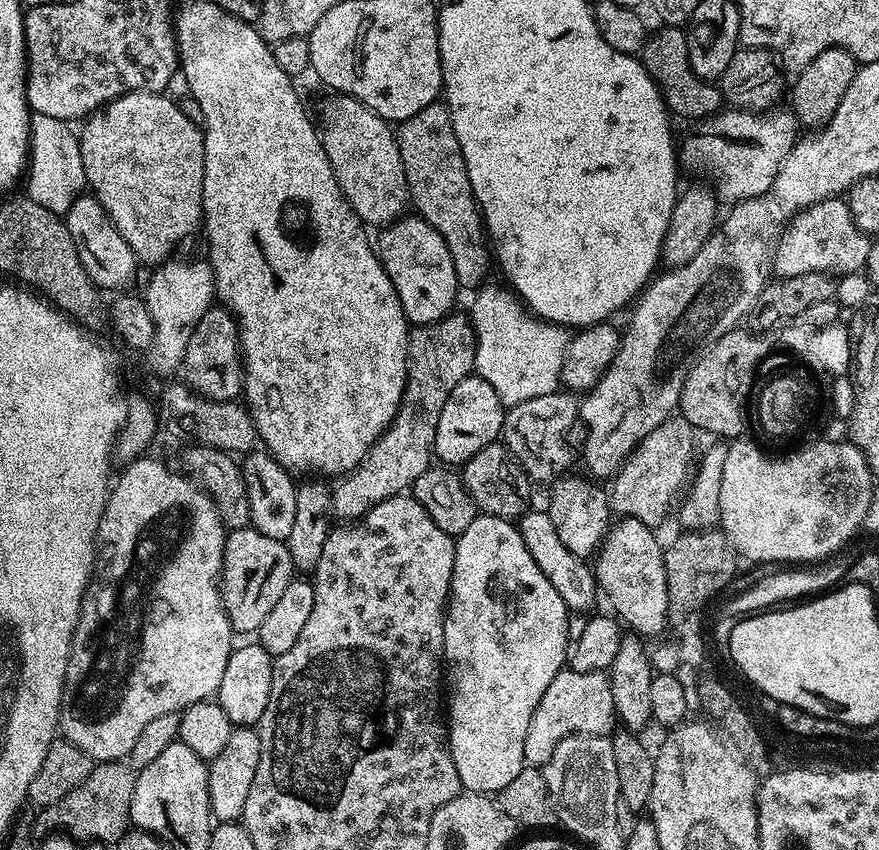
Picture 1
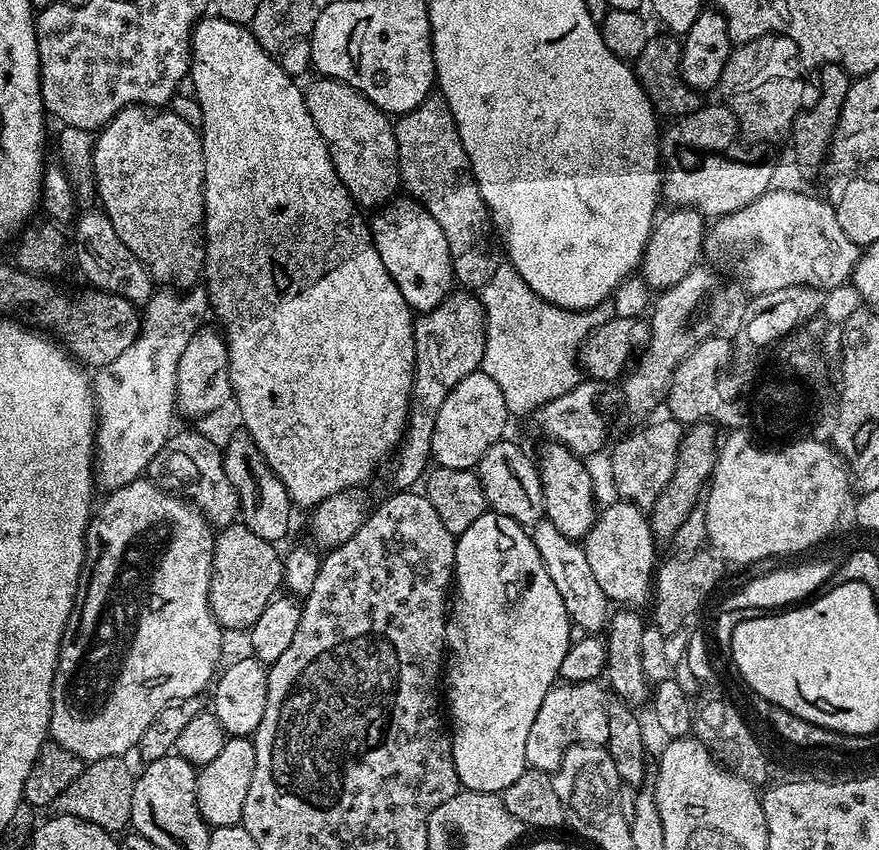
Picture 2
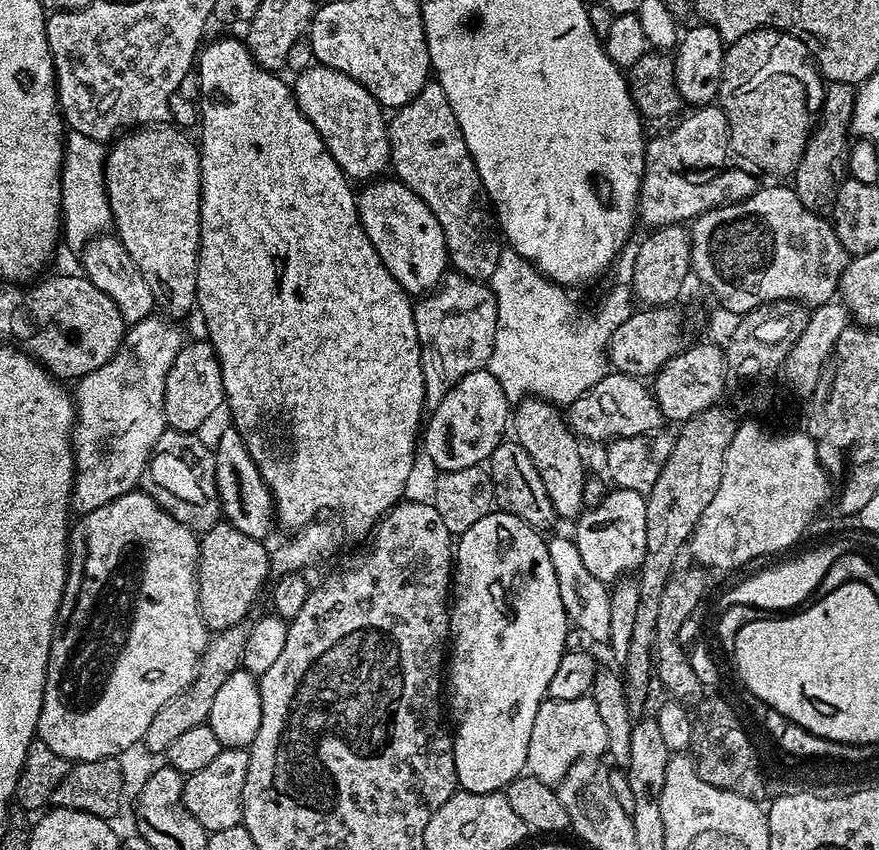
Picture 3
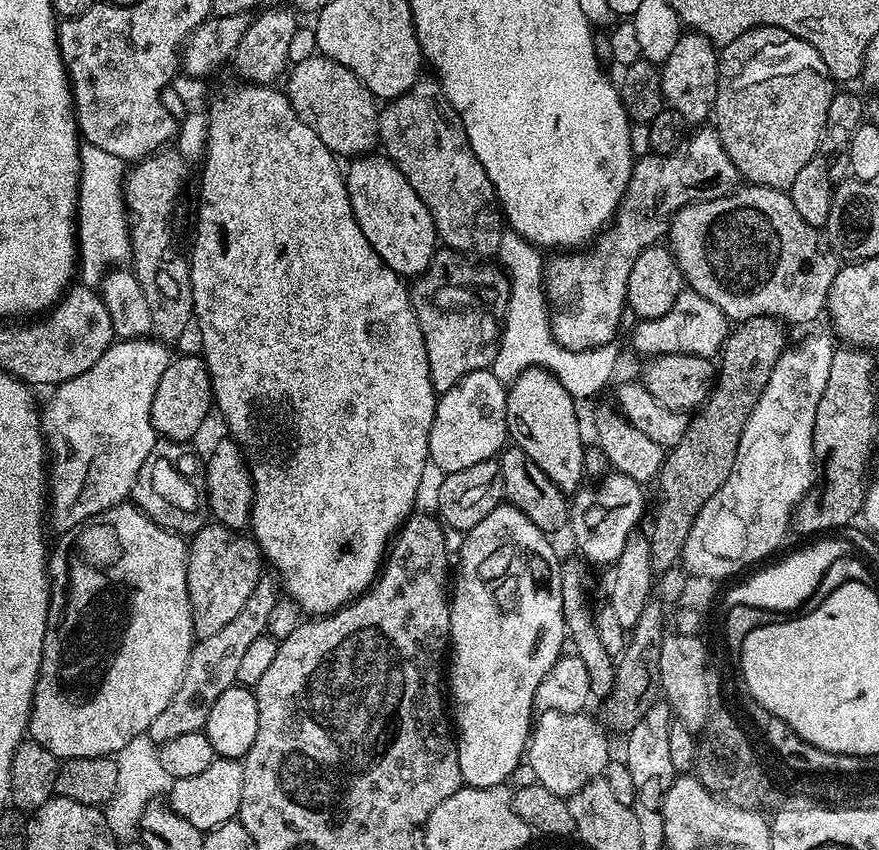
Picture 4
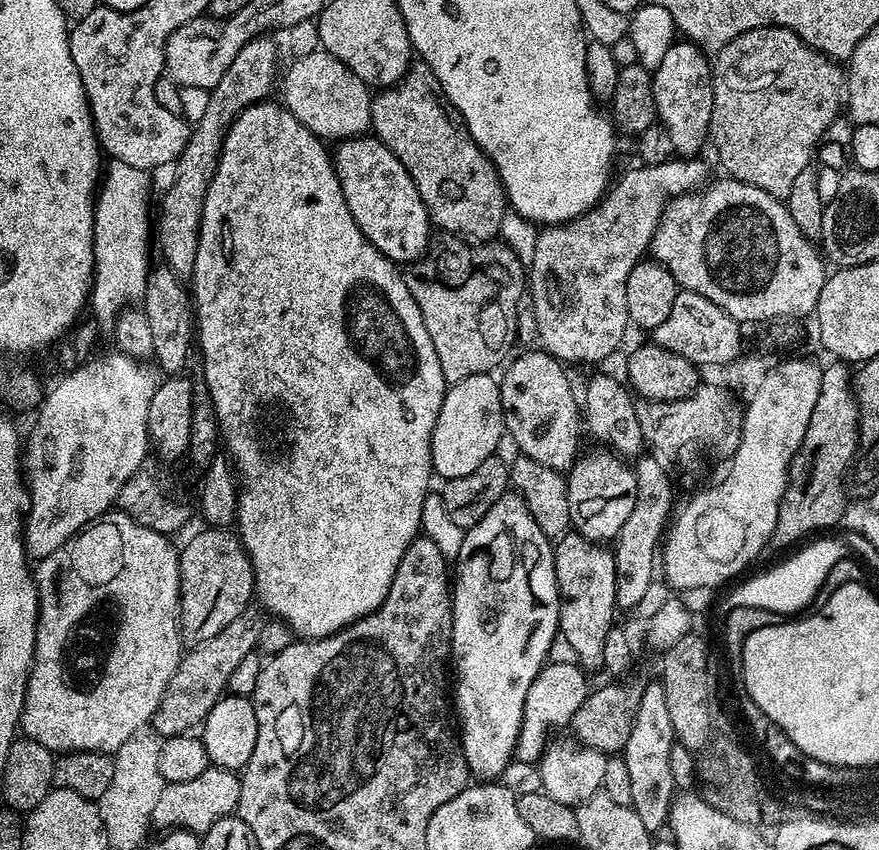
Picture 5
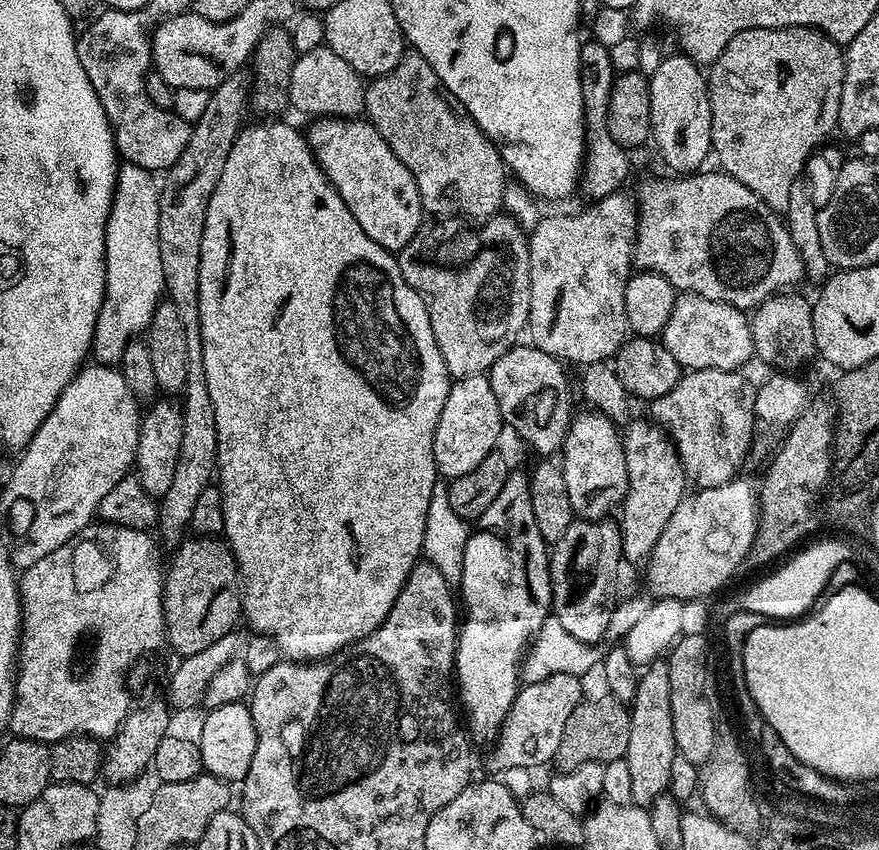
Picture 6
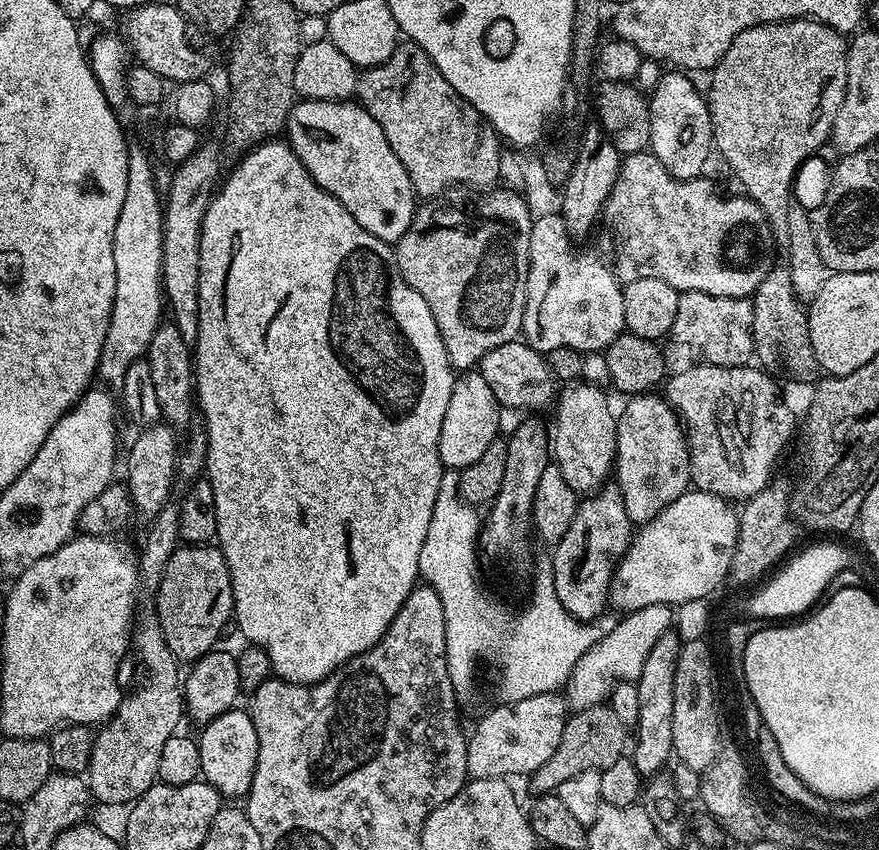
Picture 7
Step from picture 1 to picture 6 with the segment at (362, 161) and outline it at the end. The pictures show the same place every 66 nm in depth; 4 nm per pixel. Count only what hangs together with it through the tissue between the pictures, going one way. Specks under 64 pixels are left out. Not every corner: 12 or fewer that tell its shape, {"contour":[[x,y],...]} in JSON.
{"contour":[[321,46],[299,53],[289,105],[308,118],[364,112],[360,73]]}

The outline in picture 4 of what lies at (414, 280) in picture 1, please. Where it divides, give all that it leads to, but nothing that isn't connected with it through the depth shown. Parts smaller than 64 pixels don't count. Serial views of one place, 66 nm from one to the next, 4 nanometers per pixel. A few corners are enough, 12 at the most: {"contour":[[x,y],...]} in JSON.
{"contour":[[383,154],[346,168],[366,242],[401,278],[438,251],[436,224]]}

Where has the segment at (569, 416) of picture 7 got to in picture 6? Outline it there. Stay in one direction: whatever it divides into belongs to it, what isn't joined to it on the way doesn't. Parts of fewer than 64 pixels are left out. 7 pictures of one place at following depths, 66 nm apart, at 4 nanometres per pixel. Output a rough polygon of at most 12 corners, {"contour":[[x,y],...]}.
{"contour":[[595,410],[572,417],[559,466],[573,513],[602,520],[628,492],[624,442]]}

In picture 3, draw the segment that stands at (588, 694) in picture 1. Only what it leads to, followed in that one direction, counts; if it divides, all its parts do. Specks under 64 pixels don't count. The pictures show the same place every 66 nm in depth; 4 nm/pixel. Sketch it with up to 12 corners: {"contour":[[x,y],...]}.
{"contour":[[591,695],[540,701],[527,771],[556,786],[607,753]]}

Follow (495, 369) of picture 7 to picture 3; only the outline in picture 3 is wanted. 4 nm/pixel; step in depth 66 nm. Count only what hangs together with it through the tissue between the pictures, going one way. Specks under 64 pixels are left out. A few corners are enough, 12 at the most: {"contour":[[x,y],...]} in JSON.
{"contour":[[544,399],[515,405],[510,424],[557,517],[579,517],[581,441]]}

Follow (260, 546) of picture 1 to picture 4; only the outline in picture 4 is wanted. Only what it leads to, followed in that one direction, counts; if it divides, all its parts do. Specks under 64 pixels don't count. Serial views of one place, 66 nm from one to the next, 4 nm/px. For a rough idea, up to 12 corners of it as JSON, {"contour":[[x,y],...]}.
{"contour":[[215,522],[188,544],[192,630],[218,634],[264,567],[249,535]]}

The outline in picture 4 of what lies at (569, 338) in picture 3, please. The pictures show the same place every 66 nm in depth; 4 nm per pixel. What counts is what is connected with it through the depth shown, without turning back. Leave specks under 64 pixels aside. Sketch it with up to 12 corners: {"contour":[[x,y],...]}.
{"contour":[[506,230],[496,251],[508,304],[491,371],[528,368],[573,399],[596,395],[617,345],[572,351],[553,338],[541,249]]}

